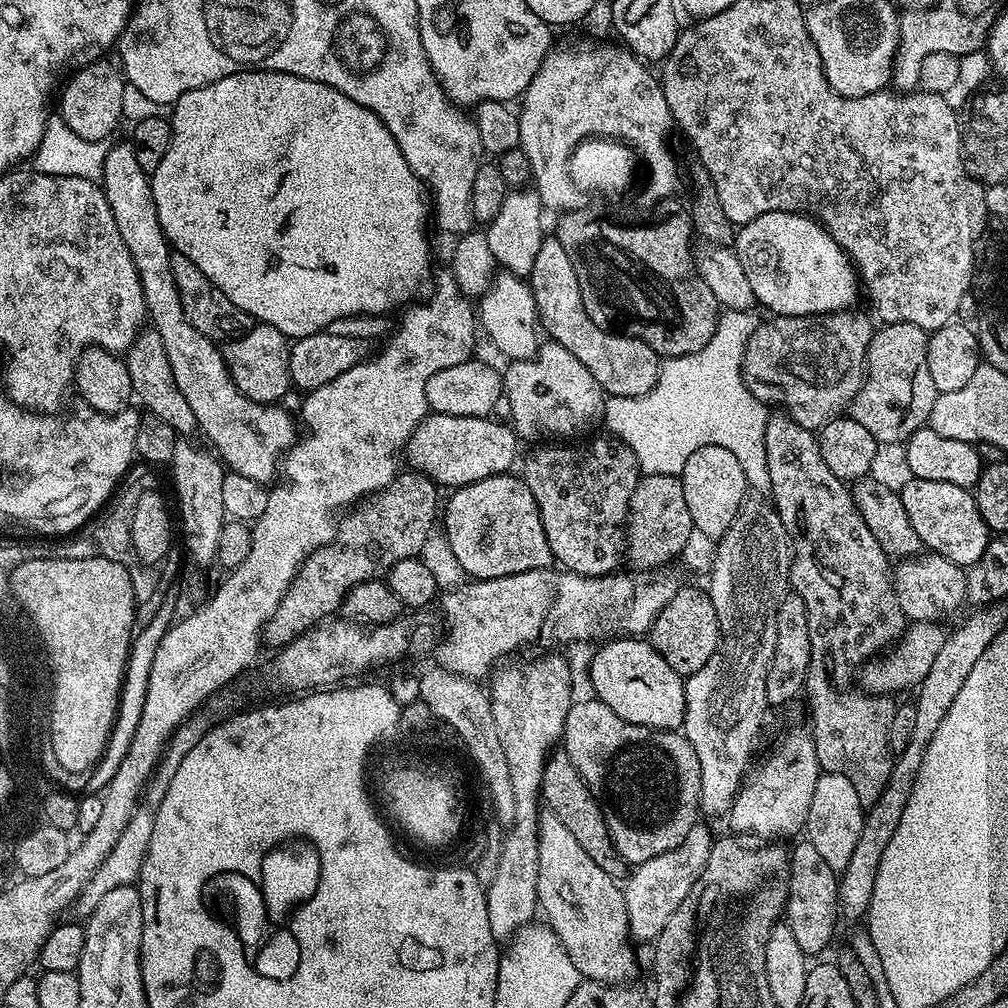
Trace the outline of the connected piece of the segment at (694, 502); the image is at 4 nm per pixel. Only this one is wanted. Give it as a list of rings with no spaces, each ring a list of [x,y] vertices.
[[[703,443],[689,453],[680,477],[683,482],[683,497],[686,498],[686,506],[690,510],[693,529],[699,535],[702,533],[713,540],[720,539],[733,524],[748,494],[742,466],[726,447]]]

